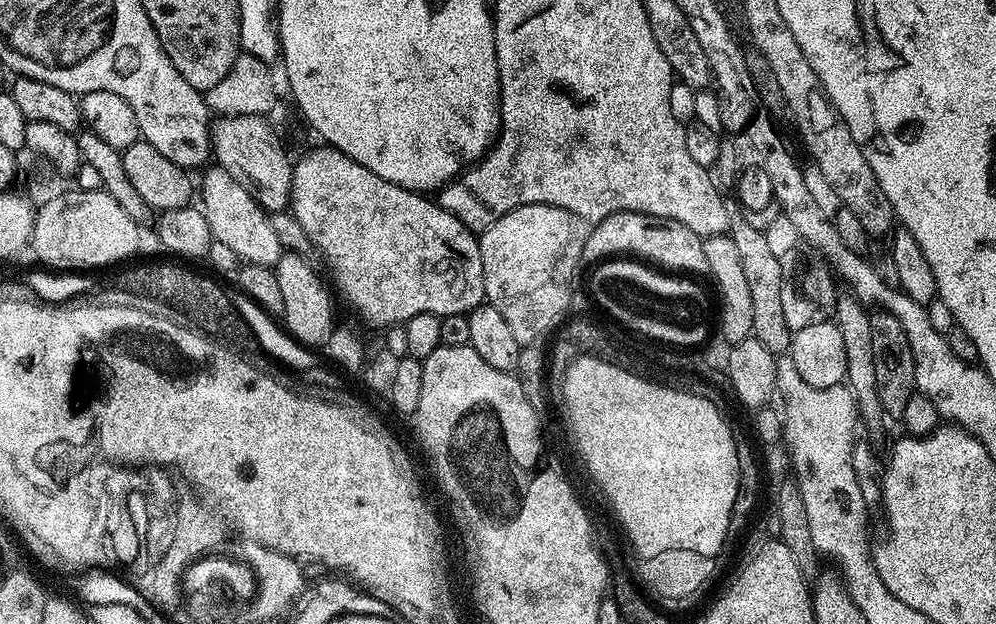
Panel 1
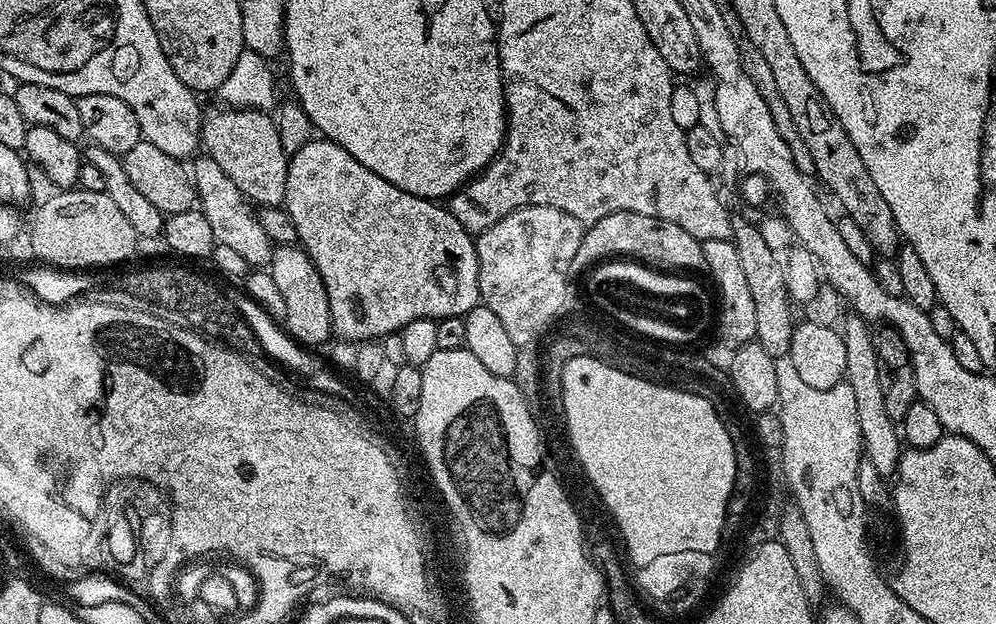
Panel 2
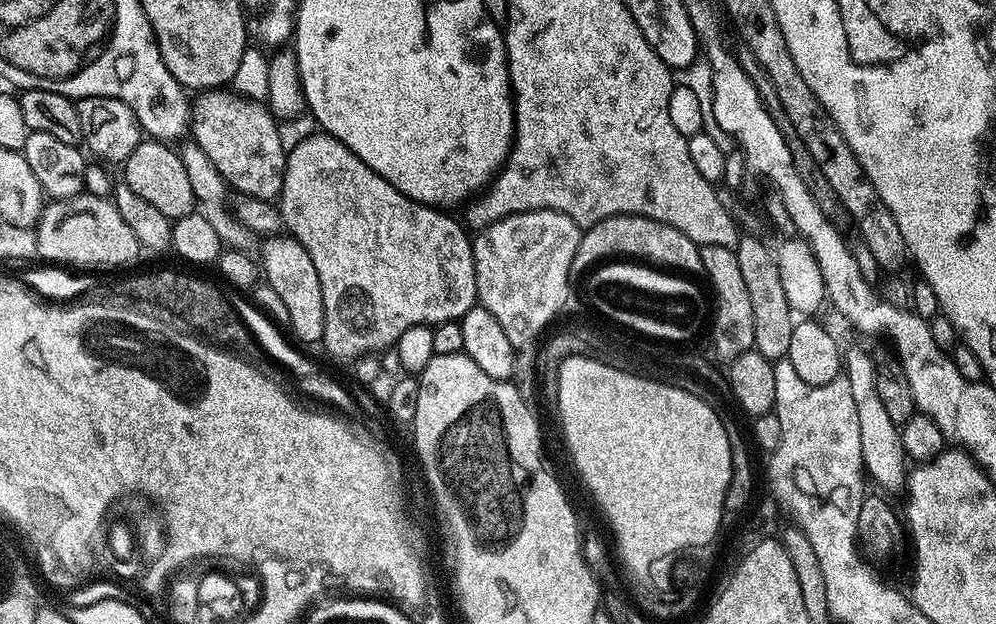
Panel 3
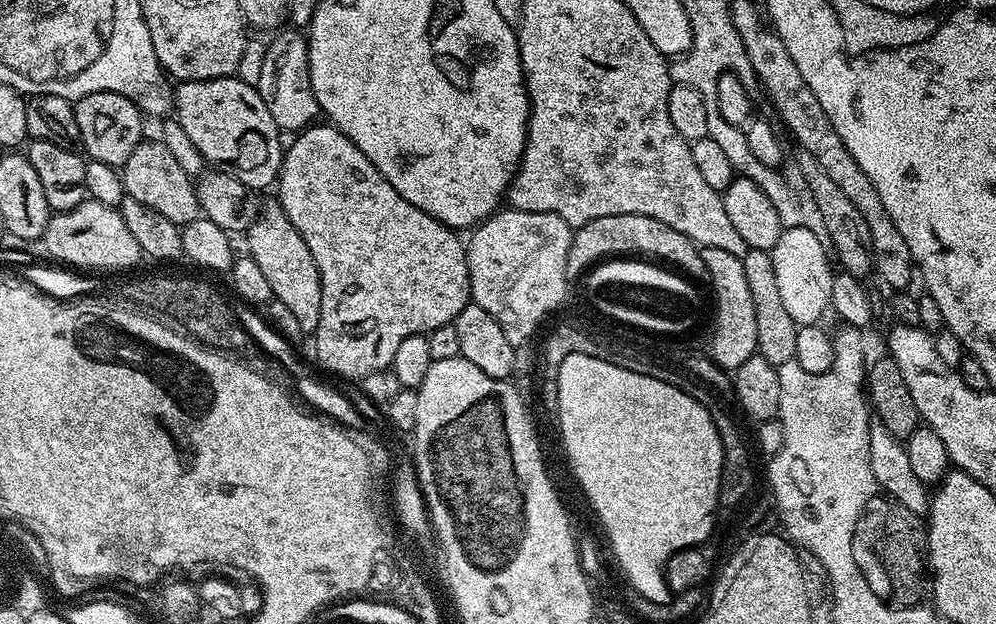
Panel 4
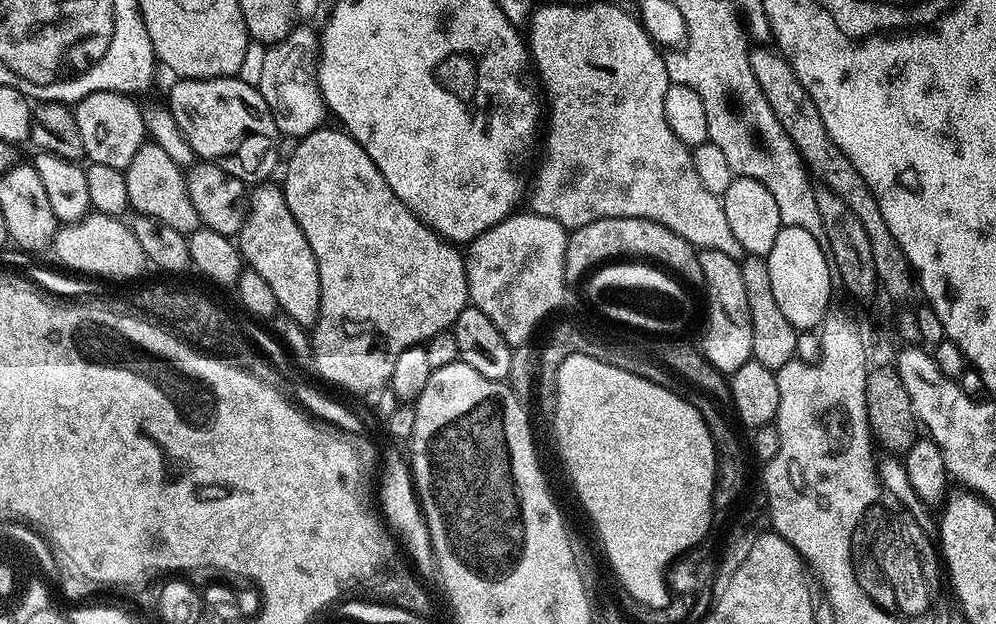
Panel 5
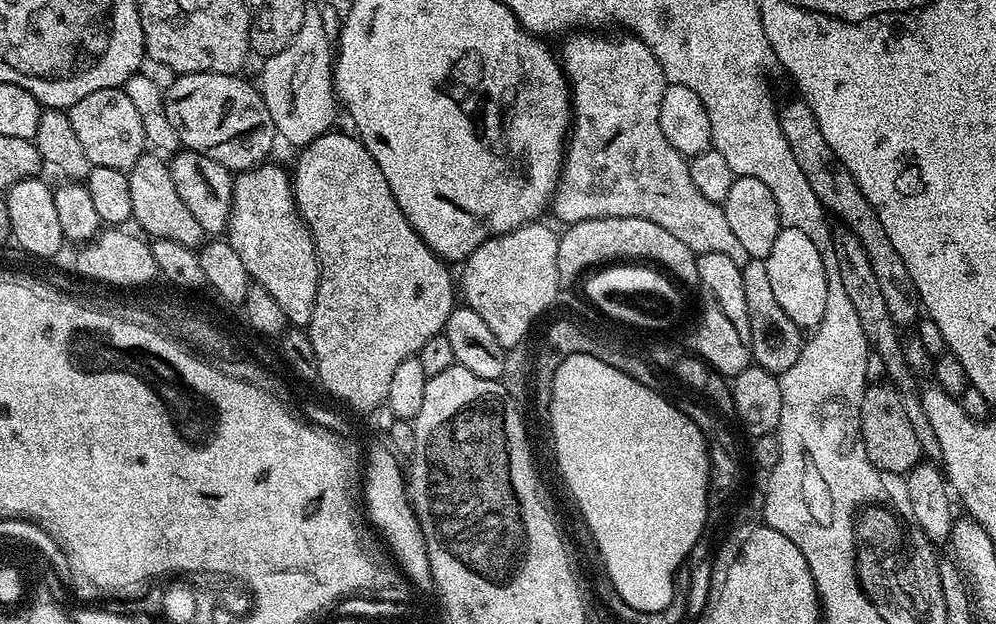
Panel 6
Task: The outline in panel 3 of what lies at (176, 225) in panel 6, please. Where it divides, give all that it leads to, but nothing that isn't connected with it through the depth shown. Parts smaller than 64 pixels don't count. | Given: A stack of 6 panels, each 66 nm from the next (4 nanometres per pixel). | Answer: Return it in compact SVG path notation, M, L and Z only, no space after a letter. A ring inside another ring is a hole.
M151 138L141 139L138 146L122 162L124 168L123 183L127 184L138 198L151 202L155 208L166 218L173 222L190 215L197 207L194 198L194 190L190 190L190 178L186 174L186 166L182 166L182 158L179 151L171 143L154 140Z

